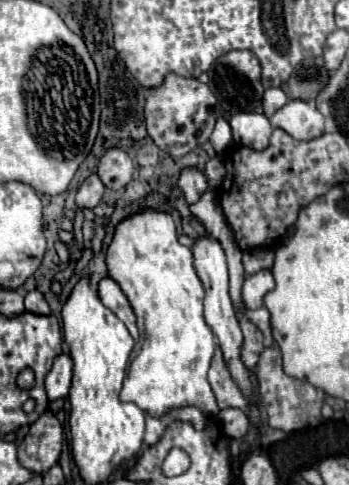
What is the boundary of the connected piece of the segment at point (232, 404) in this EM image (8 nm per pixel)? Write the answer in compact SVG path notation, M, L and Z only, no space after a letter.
M217 346L215 356L211 360L211 368L209 368L209 384L217 396L217 404L219 408L239 408L245 414L251 412L251 402L245 400L245 394L241 392L241 388L237 388L237 382L233 380L229 366L225 364L223 352Z

